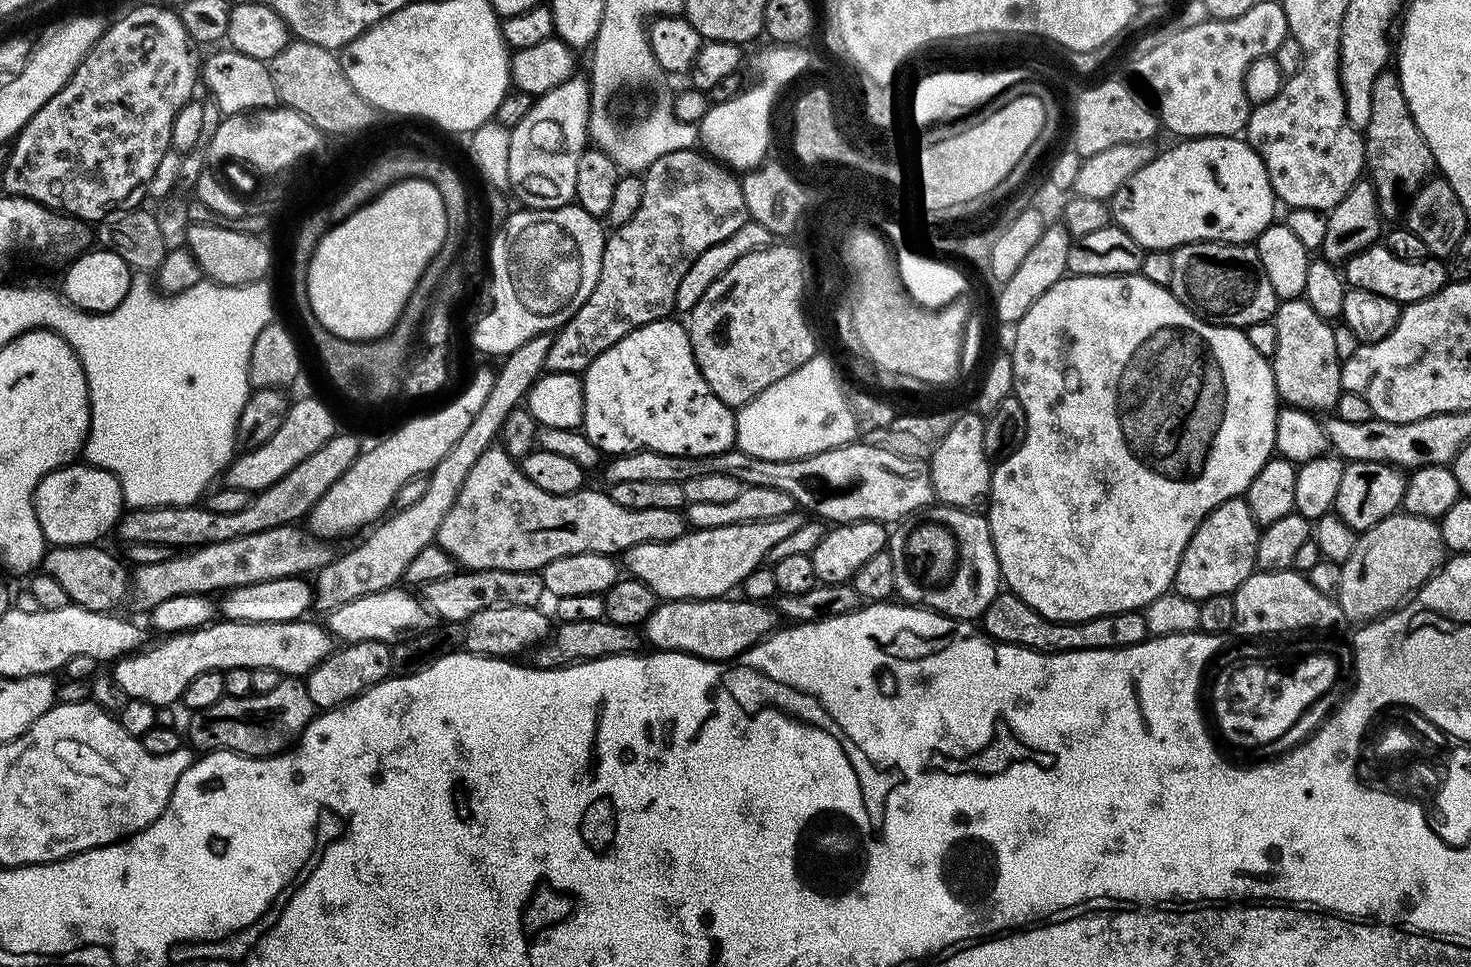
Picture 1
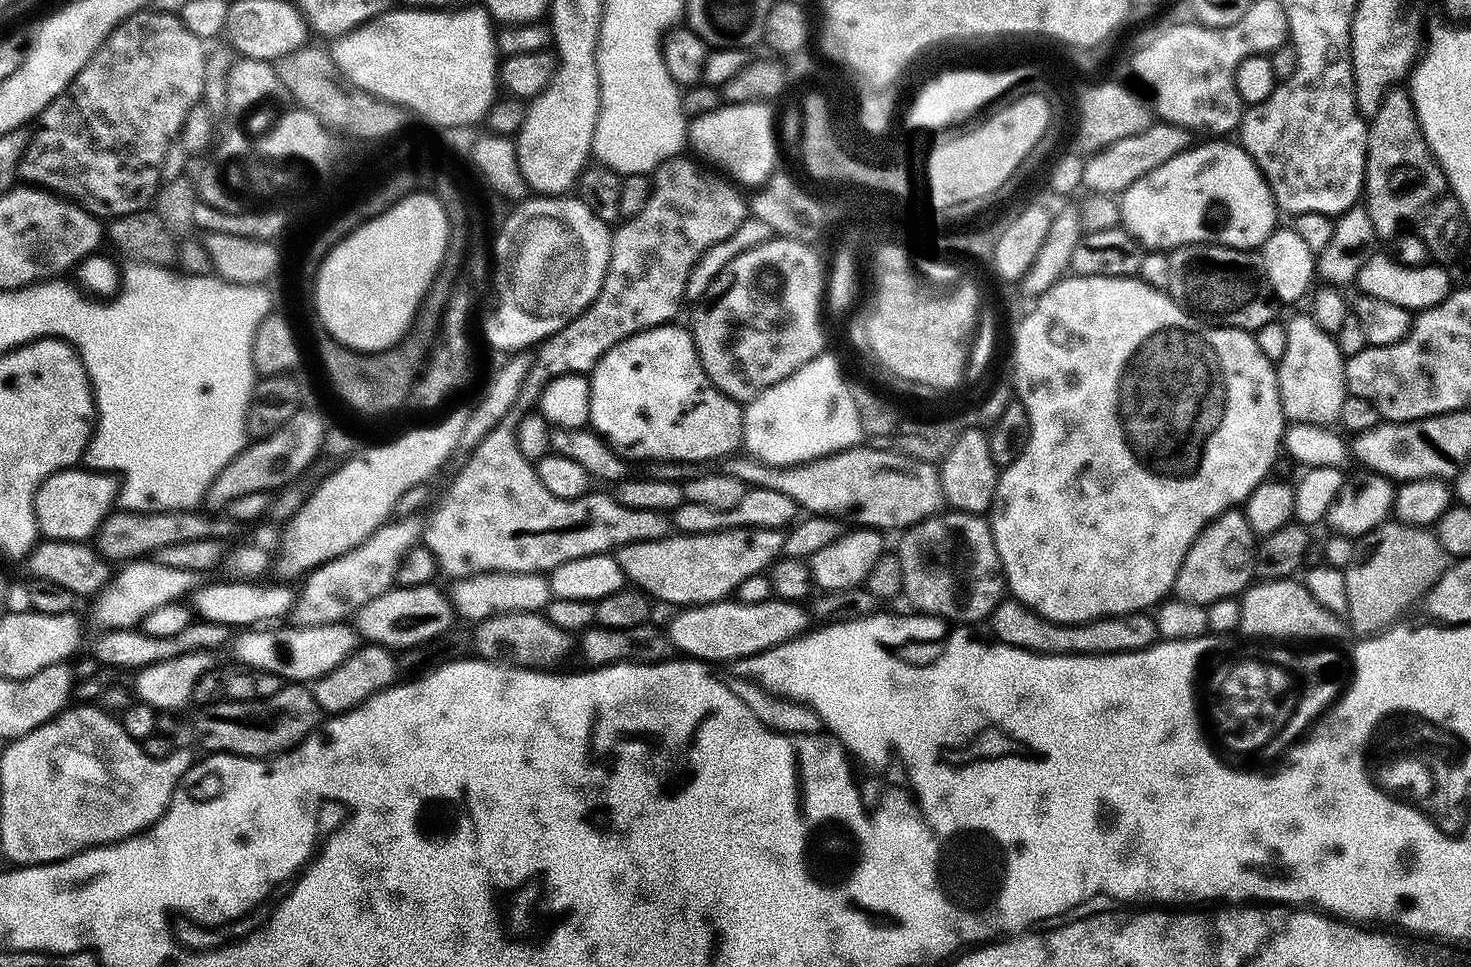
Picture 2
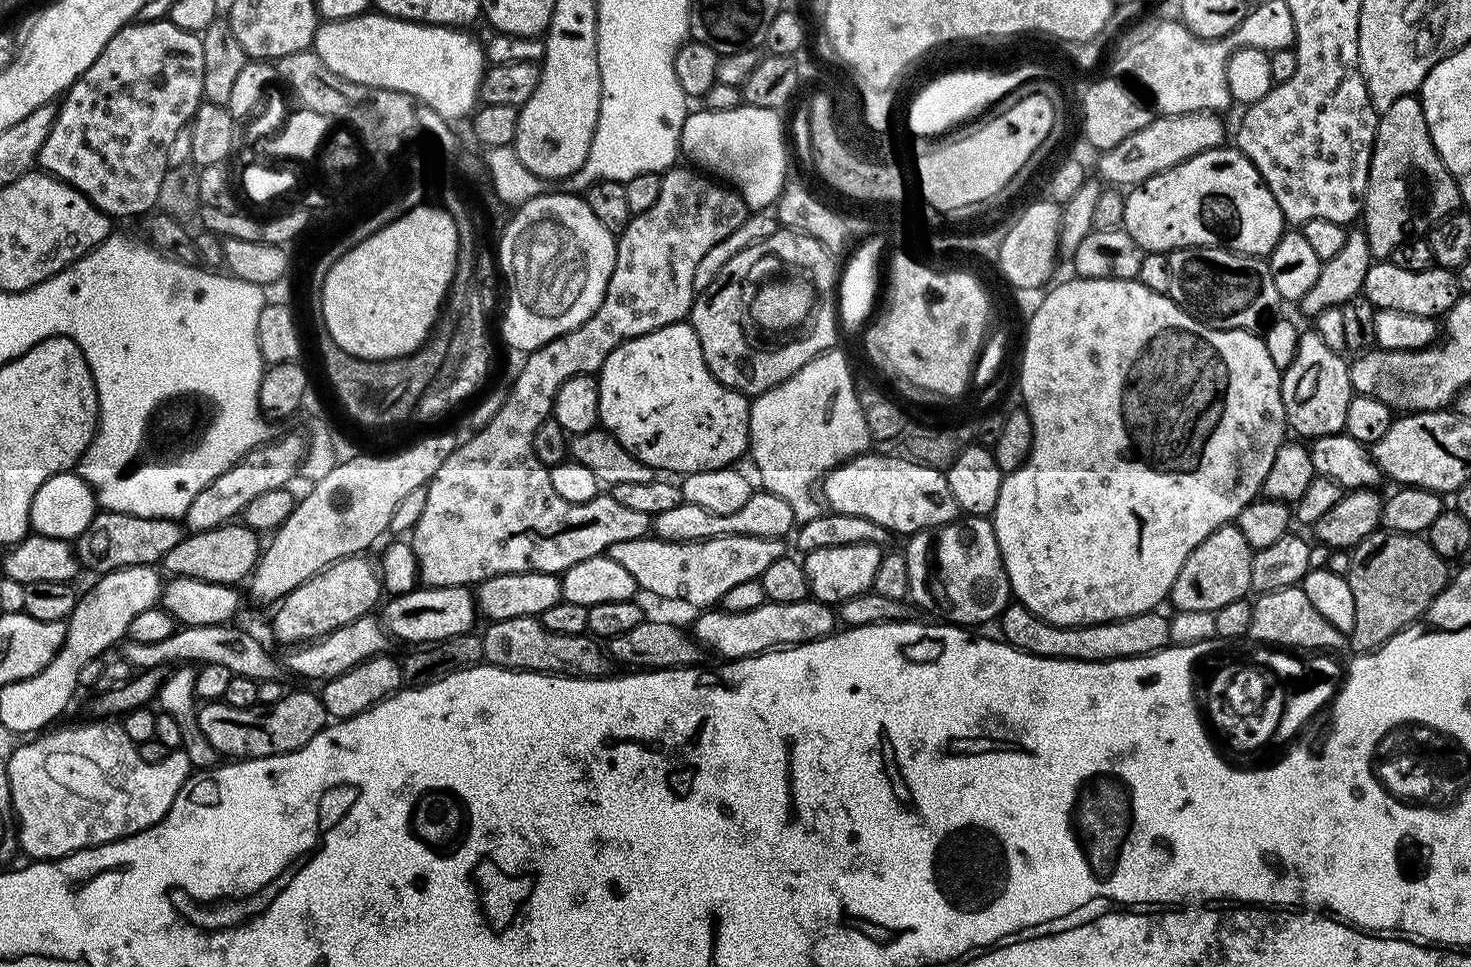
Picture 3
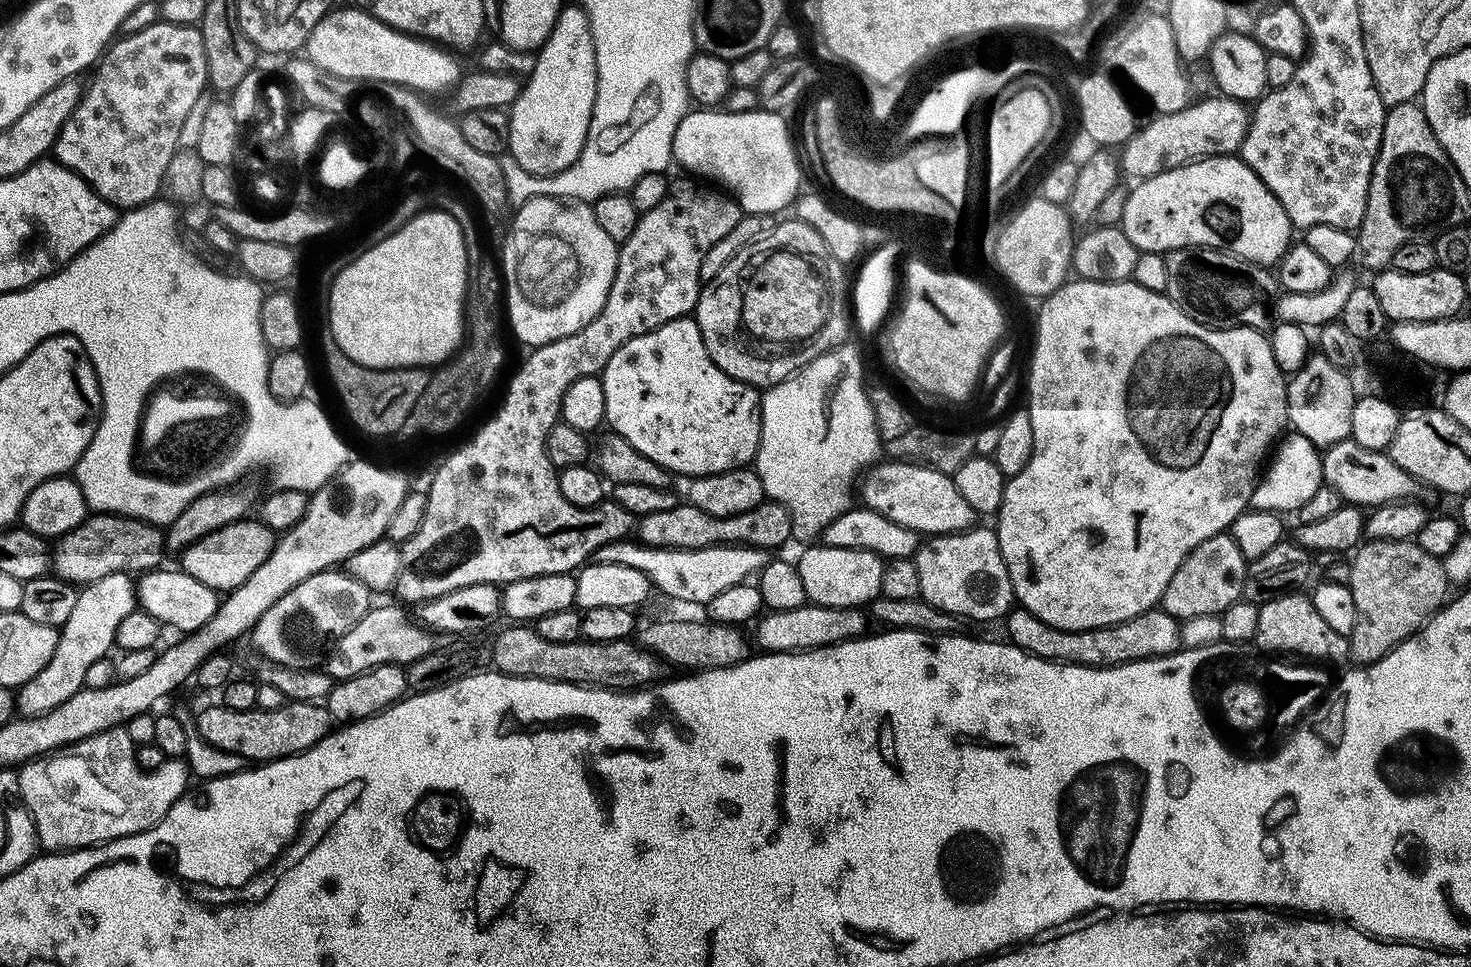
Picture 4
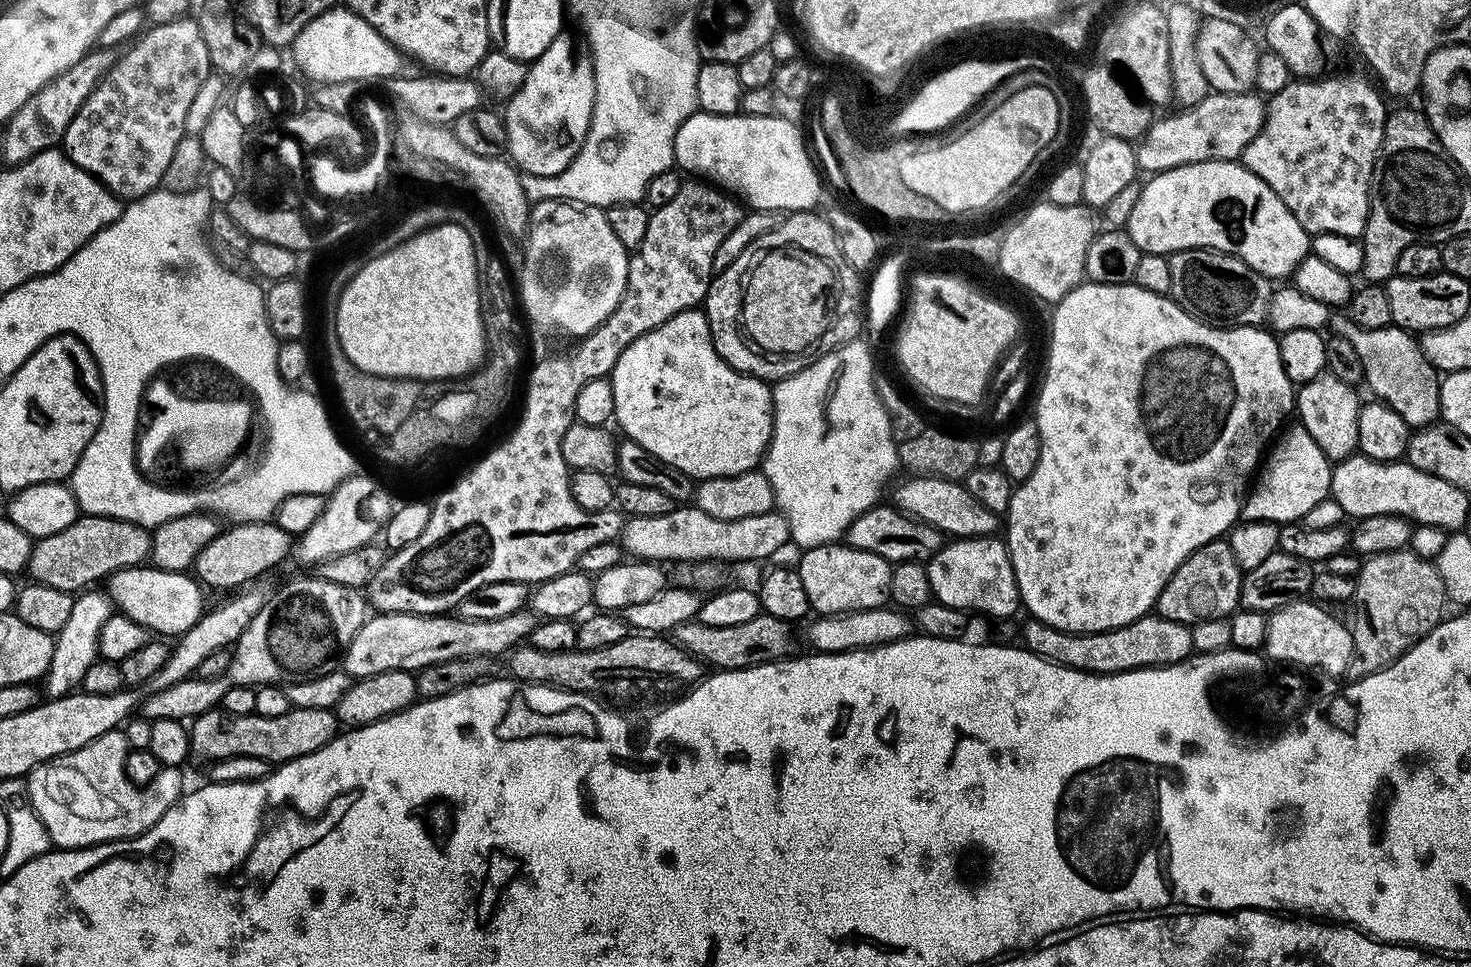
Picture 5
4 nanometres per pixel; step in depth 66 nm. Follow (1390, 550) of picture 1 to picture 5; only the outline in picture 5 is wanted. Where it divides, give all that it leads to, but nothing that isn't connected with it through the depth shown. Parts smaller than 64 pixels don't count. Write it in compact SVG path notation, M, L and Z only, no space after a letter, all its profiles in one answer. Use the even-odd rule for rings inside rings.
M1410 550L1367 557L1354 579L1356 617L1350 620L1354 650L1352 665L1346 673L1349 681L1389 668L1440 623L1446 605L1444 583L1435 563L1418 558L1418 554Z

